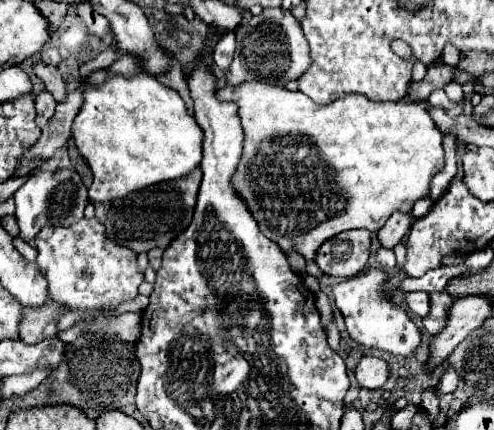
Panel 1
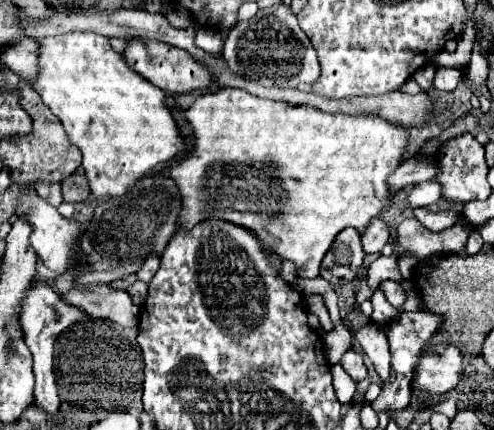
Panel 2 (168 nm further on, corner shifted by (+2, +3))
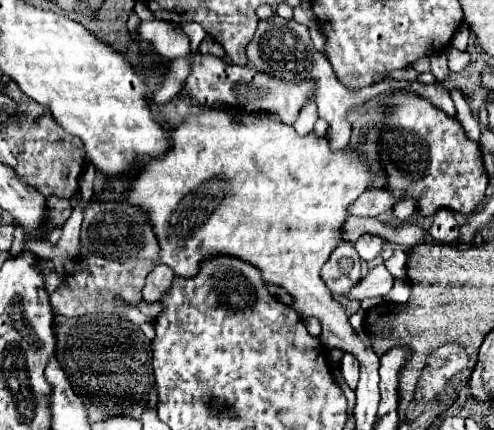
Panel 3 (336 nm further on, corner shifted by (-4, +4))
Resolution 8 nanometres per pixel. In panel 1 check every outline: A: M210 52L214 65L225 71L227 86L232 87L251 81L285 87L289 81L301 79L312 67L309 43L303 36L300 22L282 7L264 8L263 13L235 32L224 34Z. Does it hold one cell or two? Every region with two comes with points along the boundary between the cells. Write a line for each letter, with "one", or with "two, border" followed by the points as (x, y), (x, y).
A: two, border (234, 32), (234, 53), (225, 71)

